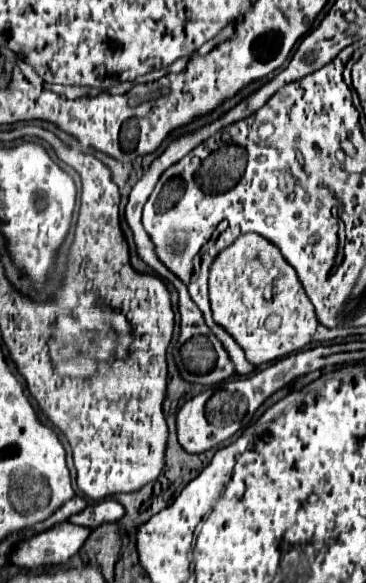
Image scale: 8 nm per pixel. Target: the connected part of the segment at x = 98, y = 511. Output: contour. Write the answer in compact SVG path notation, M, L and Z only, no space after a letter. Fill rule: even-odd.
M104 499L104 501L100 501L100 503L90 503L82 513L74 515L74 517L70 519L70 523L94 529L94 527L104 525L104 523L120 521L124 515L126 515L126 509L124 509L118 501Z

